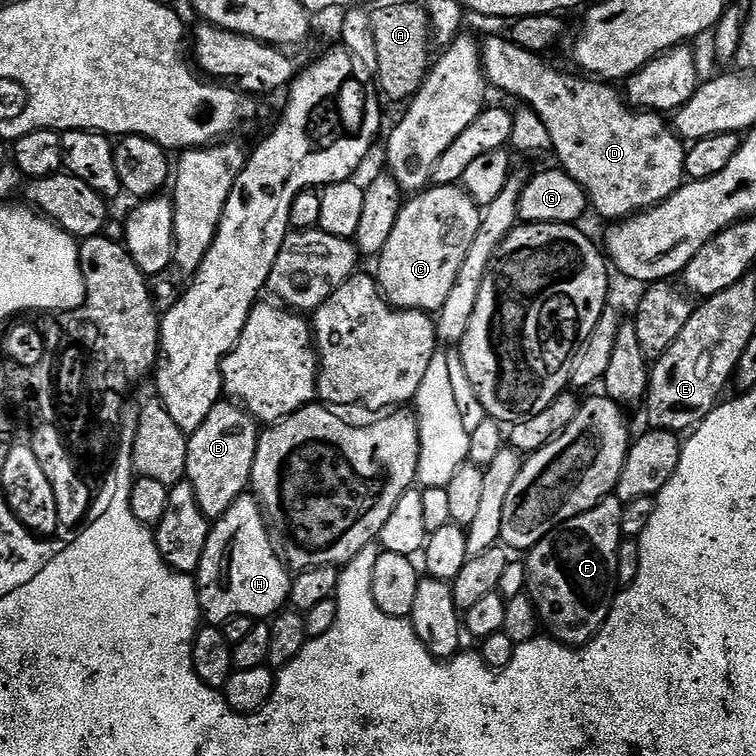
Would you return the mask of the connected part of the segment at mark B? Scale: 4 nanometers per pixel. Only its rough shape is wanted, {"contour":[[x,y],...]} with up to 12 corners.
{"contour":[[221,402],[188,437],[209,522],[249,491],[257,421]]}

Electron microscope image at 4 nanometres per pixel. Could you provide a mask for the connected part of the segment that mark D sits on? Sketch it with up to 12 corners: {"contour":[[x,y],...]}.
{"contour":[[511,39],[484,75],[533,108],[608,222],[685,183],[685,141]]}

